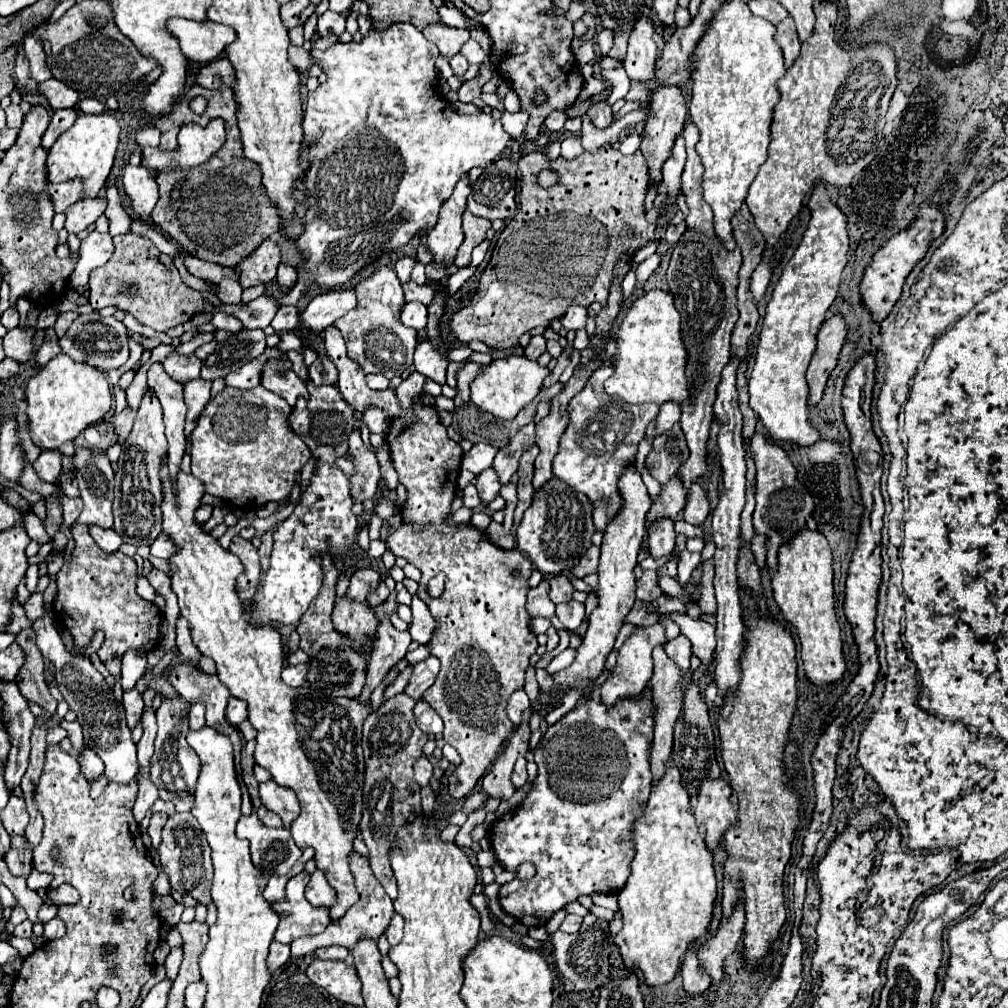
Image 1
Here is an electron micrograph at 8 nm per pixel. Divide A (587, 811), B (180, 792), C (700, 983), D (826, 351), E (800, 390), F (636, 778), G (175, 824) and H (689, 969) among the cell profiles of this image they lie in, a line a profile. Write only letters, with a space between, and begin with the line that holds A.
A F
B
C H
D
E
G

